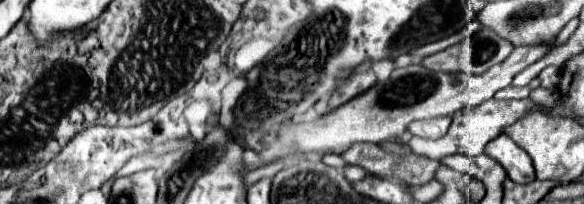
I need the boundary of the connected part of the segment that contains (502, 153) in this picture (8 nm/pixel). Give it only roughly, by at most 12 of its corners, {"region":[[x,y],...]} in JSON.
{"region":[[507,134],[485,146],[513,182],[535,180],[535,168],[525,150]]}

